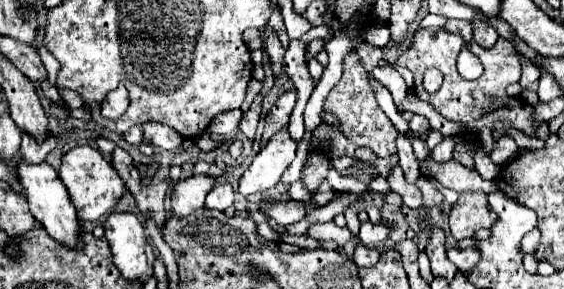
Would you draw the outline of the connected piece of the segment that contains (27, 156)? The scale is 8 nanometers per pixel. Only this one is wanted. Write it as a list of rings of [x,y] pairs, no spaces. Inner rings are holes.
[[[51,131],[51,137],[47,137],[47,141],[43,141],[43,145],[39,145],[33,137],[27,137],[27,133],[23,133],[23,143],[21,143],[19,155],[27,163],[41,163],[41,161],[45,161],[47,153],[51,149],[55,149],[55,145],[57,145],[57,133],[53,133],[53,131]]]

